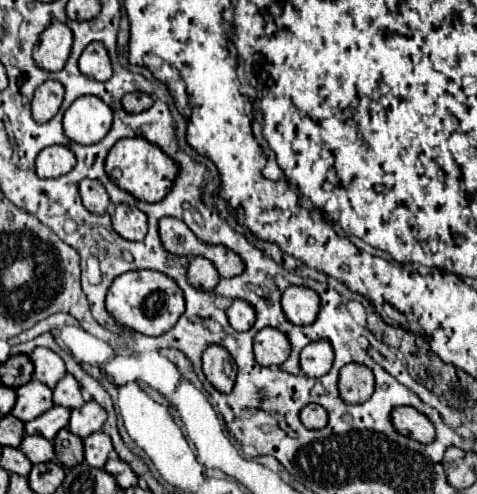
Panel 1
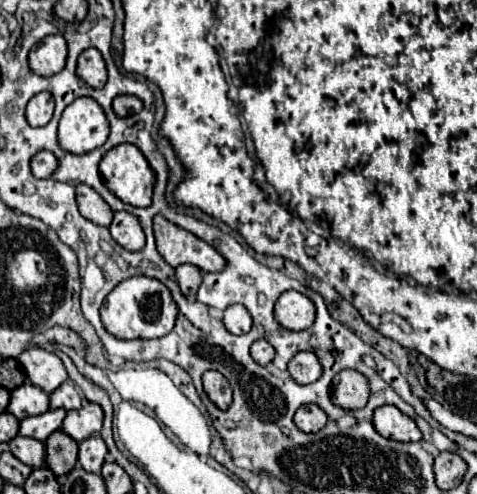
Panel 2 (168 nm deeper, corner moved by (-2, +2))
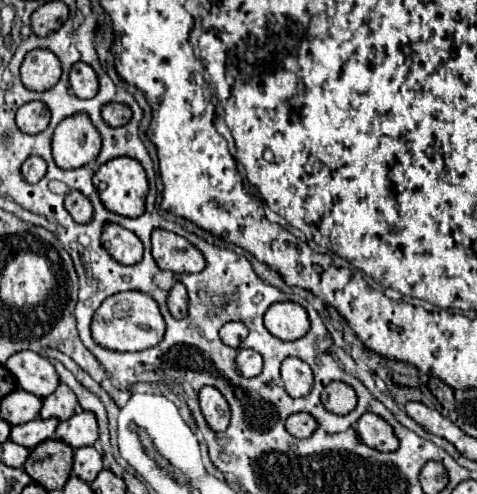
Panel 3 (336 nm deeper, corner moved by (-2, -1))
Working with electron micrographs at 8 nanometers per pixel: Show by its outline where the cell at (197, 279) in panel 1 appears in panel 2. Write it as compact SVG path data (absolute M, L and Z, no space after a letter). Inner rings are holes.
M184 263L184 265L176 267L178 285L180 285L182 293L186 293L186 297L190 297L190 299L196 297L196 291L202 285L202 275L204 273L196 265L190 265L190 263Z

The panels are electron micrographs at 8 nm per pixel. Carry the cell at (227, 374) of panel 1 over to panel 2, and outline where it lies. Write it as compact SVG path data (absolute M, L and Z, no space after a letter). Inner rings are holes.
M210 369L202 375L202 383L204 383L204 389L208 393L208 397L220 407L220 409L228 409L230 401L232 401L232 389L230 389L230 383L226 381L226 377L216 371L216 369Z

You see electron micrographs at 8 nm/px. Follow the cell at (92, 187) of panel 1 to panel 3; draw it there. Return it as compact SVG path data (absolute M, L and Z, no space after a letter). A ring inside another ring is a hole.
M72 190L66 198L64 198L64 208L68 210L68 214L74 218L74 222L78 224L88 224L92 220L92 204L90 200L86 200L86 196L82 196L82 192Z

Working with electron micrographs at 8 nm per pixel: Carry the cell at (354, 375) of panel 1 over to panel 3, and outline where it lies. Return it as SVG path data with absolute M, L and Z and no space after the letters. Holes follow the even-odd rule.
M330 382L322 390L320 400L322 400L322 406L334 414L348 414L356 408L354 390L344 382Z

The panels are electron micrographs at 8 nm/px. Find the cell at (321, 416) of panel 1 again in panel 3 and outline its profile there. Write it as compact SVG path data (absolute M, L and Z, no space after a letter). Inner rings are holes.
M306 412L292 414L292 416L286 420L286 430L288 430L292 436L296 436L296 438L308 438L308 436L314 432L314 428L318 428L316 420L314 420L310 414L306 414Z

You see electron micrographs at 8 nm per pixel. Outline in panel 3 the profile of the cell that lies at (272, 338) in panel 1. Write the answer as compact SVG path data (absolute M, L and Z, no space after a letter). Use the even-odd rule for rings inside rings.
M240 348L236 352L236 370L244 376L244 378L254 378L262 372L262 356L254 350L246 350L246 348Z

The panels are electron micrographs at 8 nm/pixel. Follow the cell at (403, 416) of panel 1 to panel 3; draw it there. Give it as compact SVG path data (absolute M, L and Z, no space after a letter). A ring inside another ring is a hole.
M366 412L356 422L356 434L362 444L366 444L378 452L394 452L398 448L398 438L394 436L392 428L376 414Z

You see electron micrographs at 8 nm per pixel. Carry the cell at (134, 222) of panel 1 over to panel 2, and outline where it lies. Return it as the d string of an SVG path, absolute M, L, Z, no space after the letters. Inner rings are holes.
M128 211L114 213L114 221L110 223L110 233L128 251L138 251L146 243L146 235L142 231L138 217Z

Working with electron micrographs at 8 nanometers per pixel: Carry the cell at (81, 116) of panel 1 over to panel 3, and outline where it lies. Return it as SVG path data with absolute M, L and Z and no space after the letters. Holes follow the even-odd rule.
M70 116L62 120L52 136L52 156L58 168L72 170L86 166L100 152L102 138L88 116Z

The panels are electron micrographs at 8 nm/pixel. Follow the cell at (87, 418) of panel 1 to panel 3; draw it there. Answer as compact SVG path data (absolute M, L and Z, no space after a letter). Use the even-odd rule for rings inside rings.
M78 412L70 420L58 424L54 432L54 440L68 444L70 448L92 446L98 440L98 426L96 416L92 412Z

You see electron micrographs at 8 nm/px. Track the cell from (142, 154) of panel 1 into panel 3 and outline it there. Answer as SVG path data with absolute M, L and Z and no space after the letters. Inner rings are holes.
M114 158L98 168L94 186L106 210L138 218L144 212L148 180L142 164L132 158Z

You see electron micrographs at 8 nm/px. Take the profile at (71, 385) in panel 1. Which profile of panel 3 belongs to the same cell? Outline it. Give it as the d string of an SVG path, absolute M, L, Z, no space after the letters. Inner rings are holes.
M60 384L50 396L42 398L40 418L68 420L76 412L76 406L78 406L78 400L76 400L74 392L66 384Z

